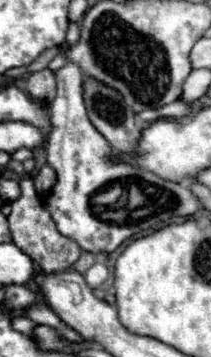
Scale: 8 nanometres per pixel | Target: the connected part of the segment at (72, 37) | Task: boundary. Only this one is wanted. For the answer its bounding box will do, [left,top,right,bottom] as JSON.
[60,23,80,49]

